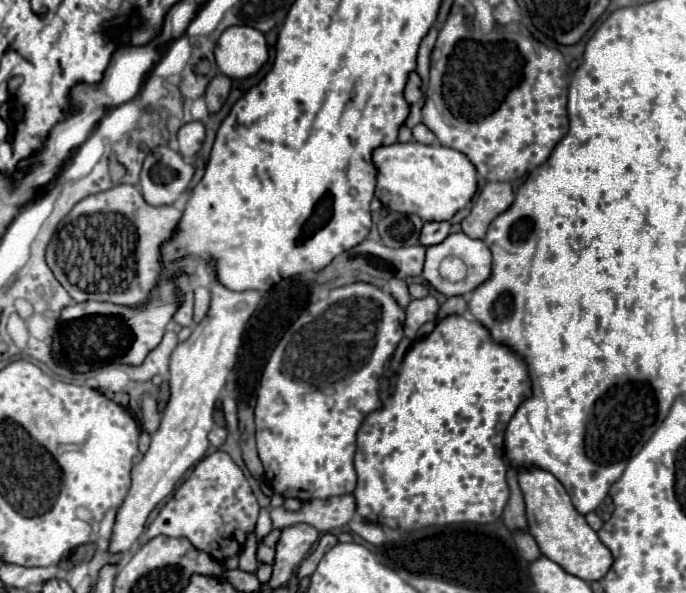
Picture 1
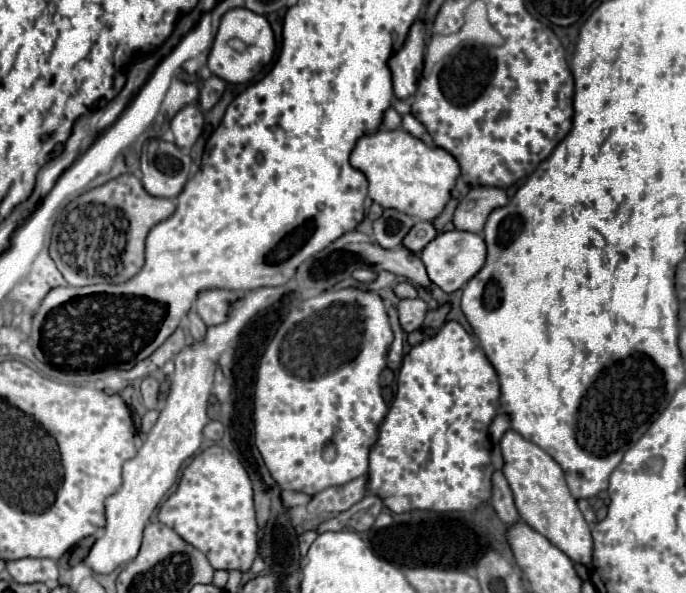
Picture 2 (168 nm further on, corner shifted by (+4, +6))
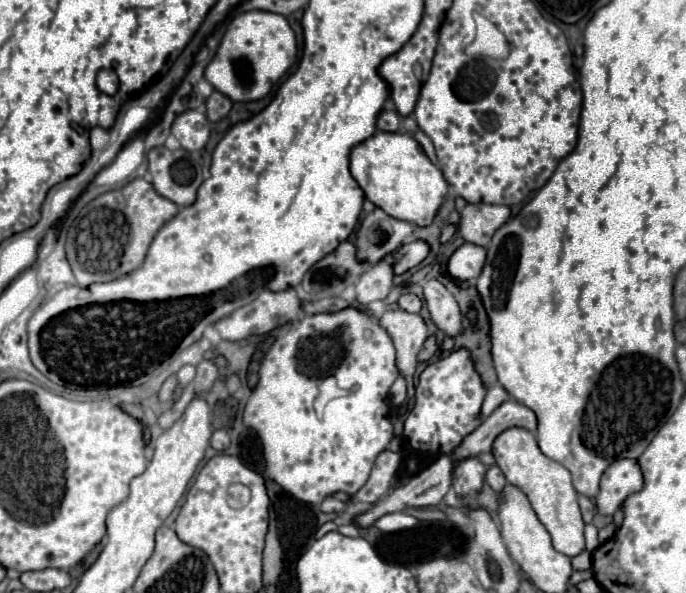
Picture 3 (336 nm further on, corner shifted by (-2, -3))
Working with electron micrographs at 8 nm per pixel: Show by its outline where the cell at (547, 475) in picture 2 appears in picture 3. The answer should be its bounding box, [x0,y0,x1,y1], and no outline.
[493,428,585,558]

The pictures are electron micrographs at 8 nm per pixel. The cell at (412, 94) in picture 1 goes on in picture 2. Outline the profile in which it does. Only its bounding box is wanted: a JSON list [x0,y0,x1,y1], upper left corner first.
[387,17,429,99]

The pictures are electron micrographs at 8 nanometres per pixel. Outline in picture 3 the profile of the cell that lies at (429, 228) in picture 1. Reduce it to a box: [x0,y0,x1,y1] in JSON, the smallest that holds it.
[393,240,429,274]

